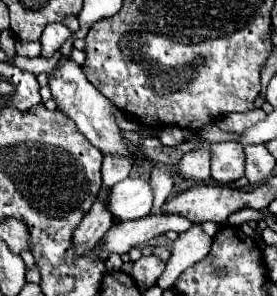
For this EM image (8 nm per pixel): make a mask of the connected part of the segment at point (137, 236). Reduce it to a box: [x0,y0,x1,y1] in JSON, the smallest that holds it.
[99,215,191,261]

